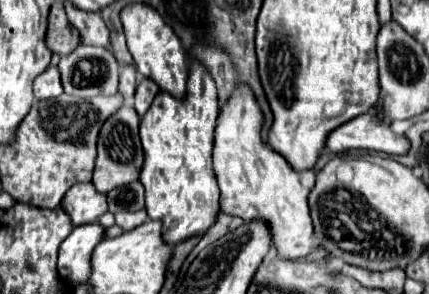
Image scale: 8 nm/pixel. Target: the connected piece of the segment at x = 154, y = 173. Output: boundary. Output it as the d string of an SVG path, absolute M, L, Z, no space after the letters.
M191 58L185 96L175 98L161 90L141 120L145 164L139 180L145 186L145 208L151 220L163 222L163 238L169 244L177 244L193 234L205 234L219 212L219 188L211 164L217 114L215 80L197 58Z

